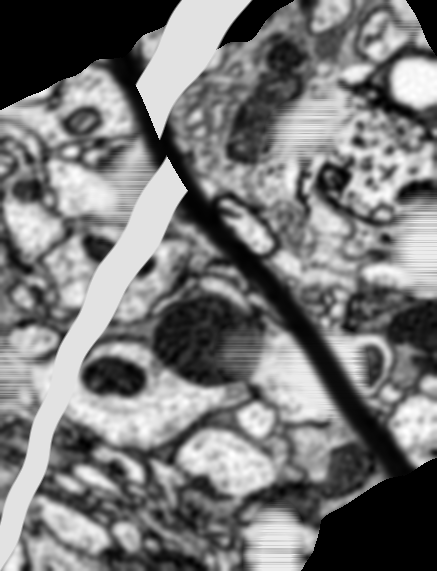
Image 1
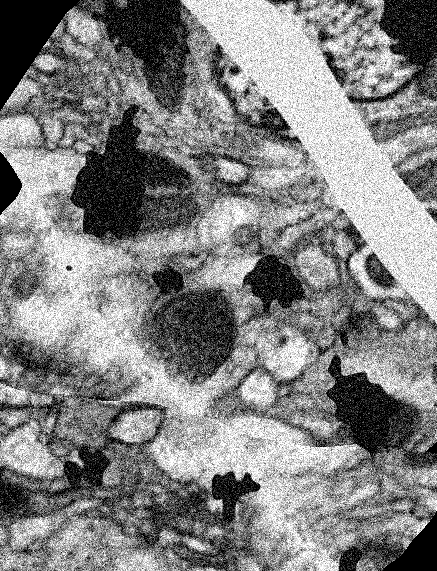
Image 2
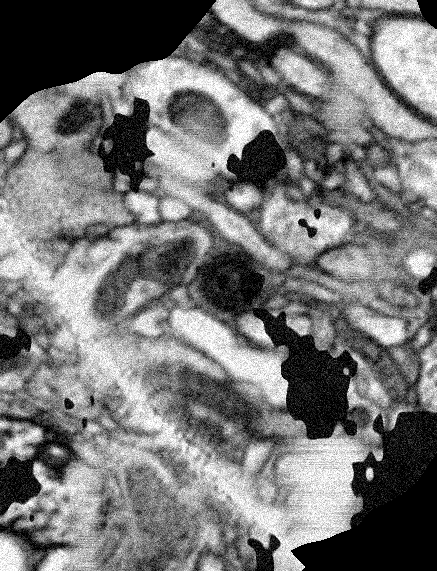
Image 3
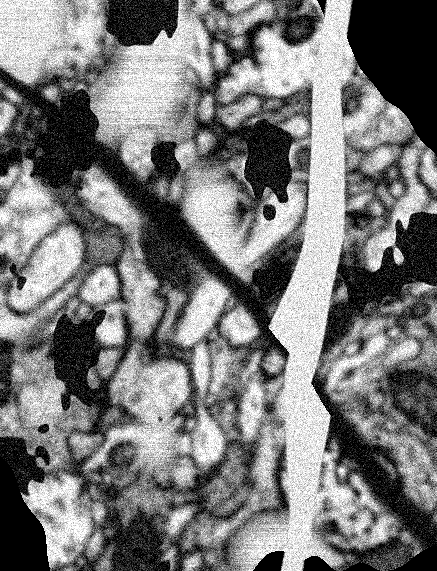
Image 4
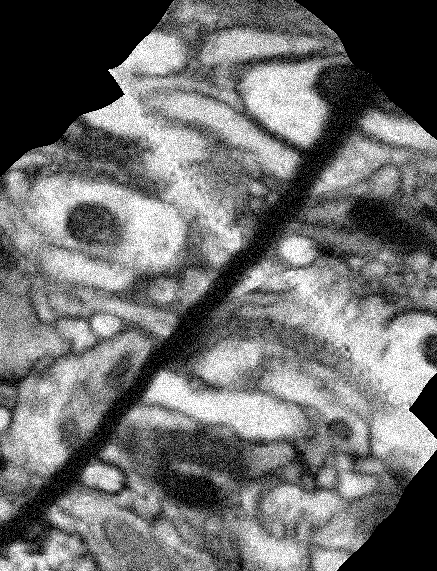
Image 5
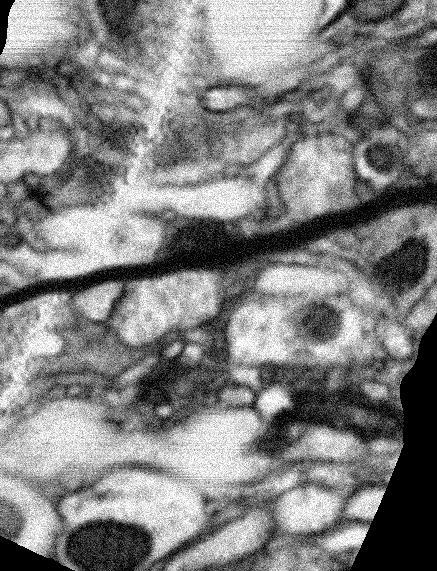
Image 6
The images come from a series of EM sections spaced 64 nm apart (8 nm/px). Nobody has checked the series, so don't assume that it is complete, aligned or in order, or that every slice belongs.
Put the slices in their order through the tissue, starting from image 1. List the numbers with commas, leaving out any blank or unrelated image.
1, 2, 4, 6, 5, 3

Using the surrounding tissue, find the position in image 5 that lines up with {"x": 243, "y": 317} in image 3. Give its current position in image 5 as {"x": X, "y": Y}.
{"x": 191, "y": 360}

